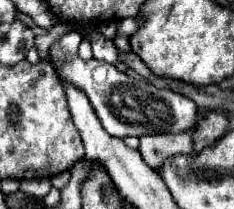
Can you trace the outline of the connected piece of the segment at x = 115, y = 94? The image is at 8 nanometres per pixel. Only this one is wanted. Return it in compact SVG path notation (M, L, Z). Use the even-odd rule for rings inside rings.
M70 31L66 37L62 37L58 43L50 47L50 55L54 63L60 67L60 75L86 91L102 127L110 135L140 137L152 133L182 133L182 131L190 131L196 125L198 107L192 99L168 89L158 89L144 79L132 79L126 73L120 73L110 63L82 61L76 53L80 39L82 35L78 31Z

